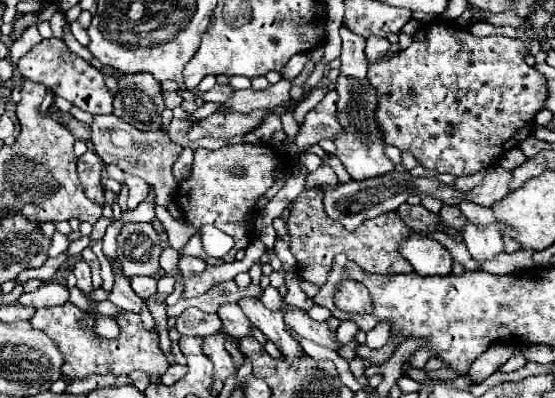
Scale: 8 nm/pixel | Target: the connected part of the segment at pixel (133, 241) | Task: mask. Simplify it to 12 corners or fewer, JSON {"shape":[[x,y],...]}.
{"shape":[[124,223],[118,259],[126,277],[160,271],[160,239],[150,223]]}

